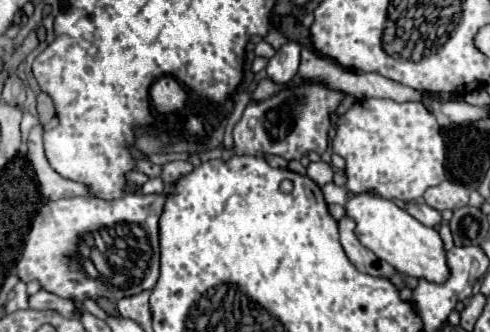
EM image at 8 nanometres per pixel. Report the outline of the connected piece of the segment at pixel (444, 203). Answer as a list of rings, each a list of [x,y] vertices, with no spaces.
[[[444,180],[438,186],[432,186],[424,192],[424,202],[440,212],[446,208],[456,210],[456,208],[462,208],[468,204],[468,192],[462,184]]]

